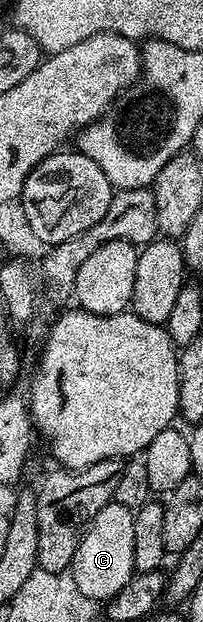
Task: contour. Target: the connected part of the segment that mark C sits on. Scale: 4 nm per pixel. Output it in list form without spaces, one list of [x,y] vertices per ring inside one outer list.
[[[114,502],[101,506],[97,514],[83,529],[83,536],[79,539],[77,554],[73,554],[73,562],[69,569],[69,576],[76,583],[76,589],[81,590],[88,598],[98,602],[106,602],[129,582],[129,578],[136,573],[133,562],[133,522],[135,521],[134,511]]]

